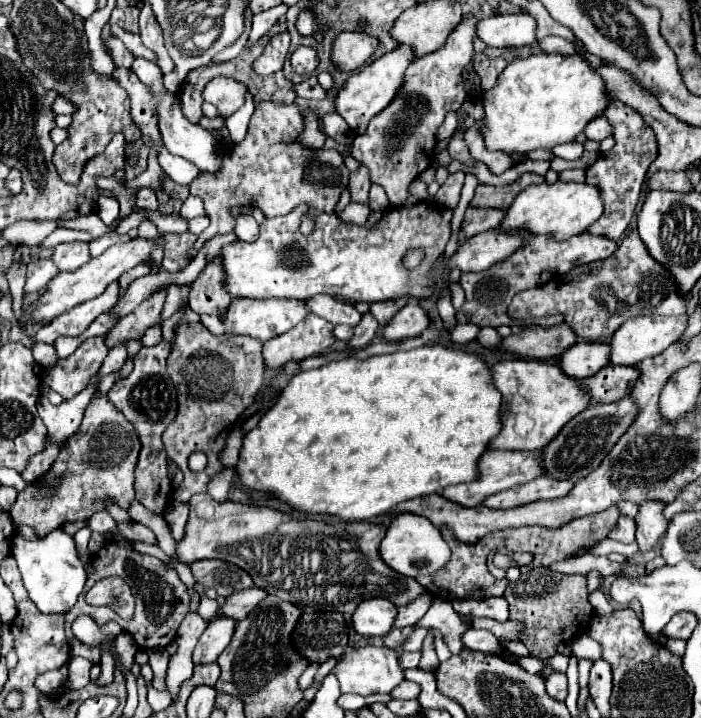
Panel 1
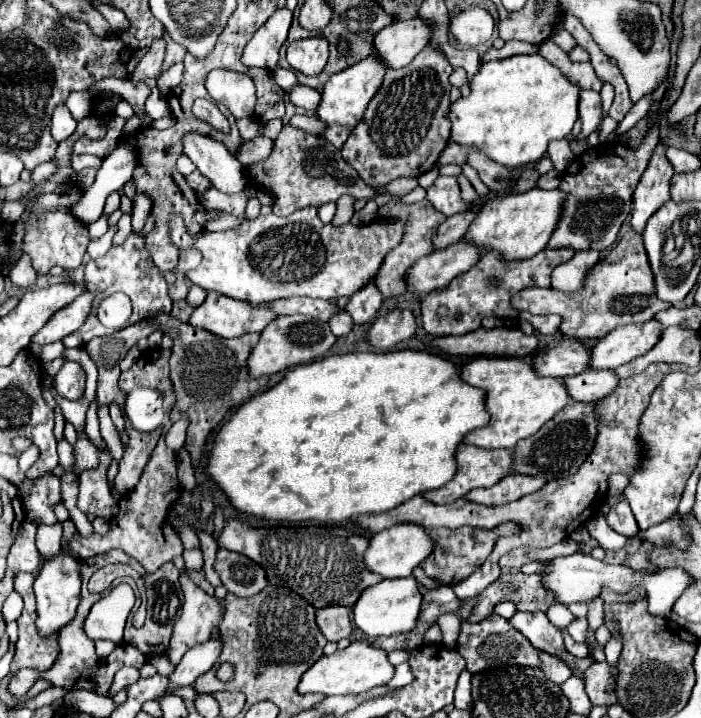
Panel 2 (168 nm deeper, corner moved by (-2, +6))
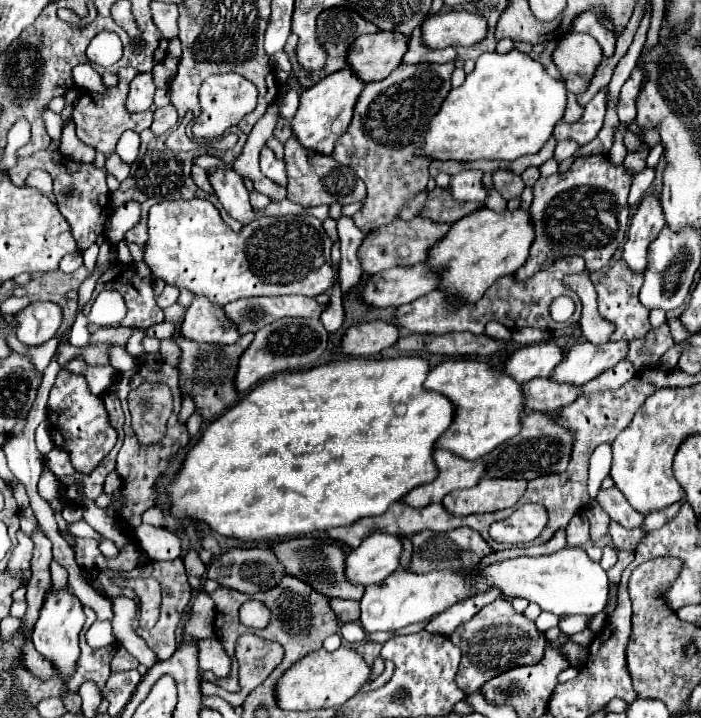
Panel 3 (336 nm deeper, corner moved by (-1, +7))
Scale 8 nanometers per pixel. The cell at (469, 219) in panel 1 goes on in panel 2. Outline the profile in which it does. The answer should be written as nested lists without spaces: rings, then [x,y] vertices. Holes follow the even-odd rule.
[[[474,210],[460,212],[456,216],[446,218],[446,222],[438,226],[438,232],[436,232],[436,238],[434,238],[434,248],[436,250],[442,250],[448,244],[460,242],[466,236],[472,220],[476,220],[476,212]]]

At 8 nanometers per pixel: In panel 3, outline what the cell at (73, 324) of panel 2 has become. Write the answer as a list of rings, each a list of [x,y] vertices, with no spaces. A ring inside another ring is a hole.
[[[33,301],[17,313],[3,315],[3,319],[15,327],[17,339],[25,345],[41,345],[55,337],[57,327],[61,325],[61,317],[61,307],[43,301]]]

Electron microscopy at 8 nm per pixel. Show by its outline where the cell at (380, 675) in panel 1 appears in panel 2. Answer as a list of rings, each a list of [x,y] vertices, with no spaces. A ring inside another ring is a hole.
[[[358,640],[348,644],[344,650],[334,652],[332,656],[322,656],[308,672],[304,672],[298,692],[320,692],[324,696],[334,694],[362,694],[374,686],[388,684],[394,676],[394,666],[388,662],[388,654],[382,648],[376,648],[368,640]]]

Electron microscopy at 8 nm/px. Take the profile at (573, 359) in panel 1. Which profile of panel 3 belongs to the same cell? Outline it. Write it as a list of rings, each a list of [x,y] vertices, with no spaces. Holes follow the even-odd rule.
[[[533,343],[507,355],[501,371],[511,375],[517,383],[525,383],[535,377],[551,375],[563,357],[563,349],[559,349],[555,343]]]

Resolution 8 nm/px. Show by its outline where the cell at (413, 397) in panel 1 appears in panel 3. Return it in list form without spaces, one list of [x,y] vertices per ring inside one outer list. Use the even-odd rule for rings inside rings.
[[[399,357],[399,359],[349,359],[349,361],[335,361],[325,363],[319,367],[297,373],[281,373],[275,375],[251,389],[249,395],[245,395],[237,405],[227,409],[221,417],[211,421],[201,439],[193,443],[193,447],[187,451],[181,469],[175,473],[173,481],[167,485],[165,493],[169,499],[169,513],[185,523],[207,523],[207,527],[223,537],[239,539],[243,543],[253,541],[275,541],[291,536],[303,536],[313,531],[327,531],[331,527],[351,525],[355,519],[369,517],[369,515],[381,515],[391,503],[403,499],[411,489],[429,483],[437,477],[437,467],[433,463],[433,443],[439,439],[439,435],[451,425],[455,407],[449,403],[449,399],[443,399],[443,395],[435,391],[423,391],[423,379],[427,377],[429,363],[419,357]]]

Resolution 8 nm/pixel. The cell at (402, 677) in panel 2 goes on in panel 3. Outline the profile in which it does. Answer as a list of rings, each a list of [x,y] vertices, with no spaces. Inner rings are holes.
[[[387,660],[385,662],[385,669],[383,673],[377,677],[374,681],[372,681],[369,685],[371,690],[376,690],[385,685],[393,675],[393,662]]]

